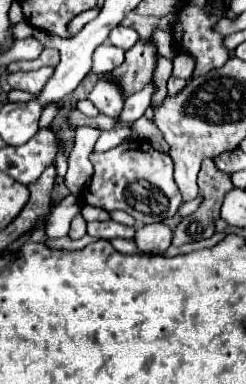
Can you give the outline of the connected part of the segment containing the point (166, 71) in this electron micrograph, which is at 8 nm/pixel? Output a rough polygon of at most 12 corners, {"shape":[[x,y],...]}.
{"shape":[[156,56],[152,108],[166,98],[172,60]]}

